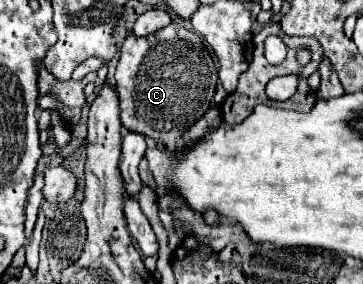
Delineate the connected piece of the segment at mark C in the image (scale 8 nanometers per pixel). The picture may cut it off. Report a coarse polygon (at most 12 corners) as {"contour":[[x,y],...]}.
{"contour":[[171,22],[127,36],[113,76],[123,126],[173,150],[217,70]]}

